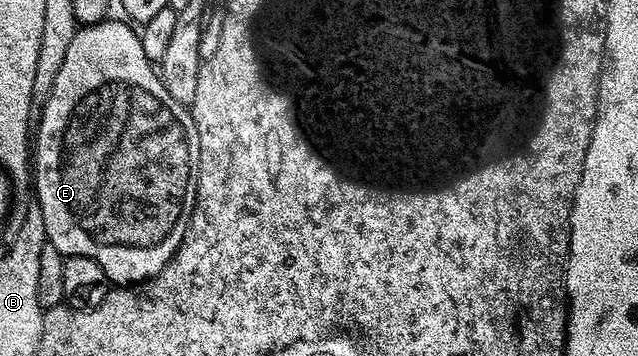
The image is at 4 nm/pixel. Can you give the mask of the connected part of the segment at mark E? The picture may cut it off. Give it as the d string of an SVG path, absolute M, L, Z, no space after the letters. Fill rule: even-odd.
M104 20L94 22L92 26L83 26L75 33L73 44L69 44L69 52L65 52L65 60L57 71L57 78L53 80L47 102L41 107L40 114L43 115L39 118L39 131L33 134L33 194L35 198L39 197L36 198L37 205L41 208L47 242L68 258L89 256L89 260L97 260L97 264L105 268L108 283L120 287L146 283L162 272L165 264L177 252L195 207L199 175L199 141L191 111L184 103L173 100L169 92L165 92L165 84L159 79L156 67L145 56L139 34L130 28L127 22Z

